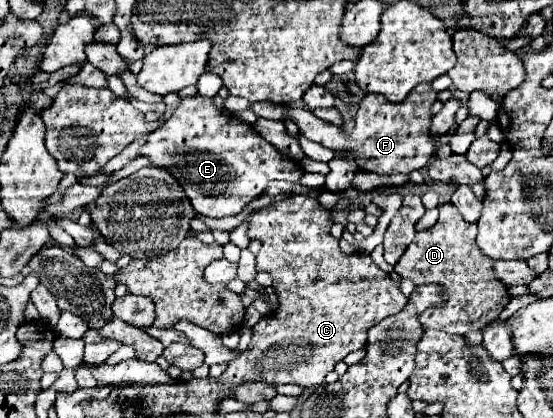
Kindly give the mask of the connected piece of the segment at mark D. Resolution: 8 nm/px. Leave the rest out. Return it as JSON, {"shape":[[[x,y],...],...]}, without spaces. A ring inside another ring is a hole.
{"shape":[[[450,202],[440,204],[438,210],[438,222],[428,230],[416,232],[416,238],[406,248],[394,270],[400,274],[400,278],[408,278],[416,286],[438,282],[446,288],[448,302],[444,306],[428,308],[420,314],[420,322],[424,328],[442,330],[448,334],[468,334],[484,330],[486,326],[496,322],[500,312],[508,306],[508,286],[494,276],[494,260],[484,256],[476,246],[476,224],[462,220],[458,208],[454,208],[454,204]]]}

